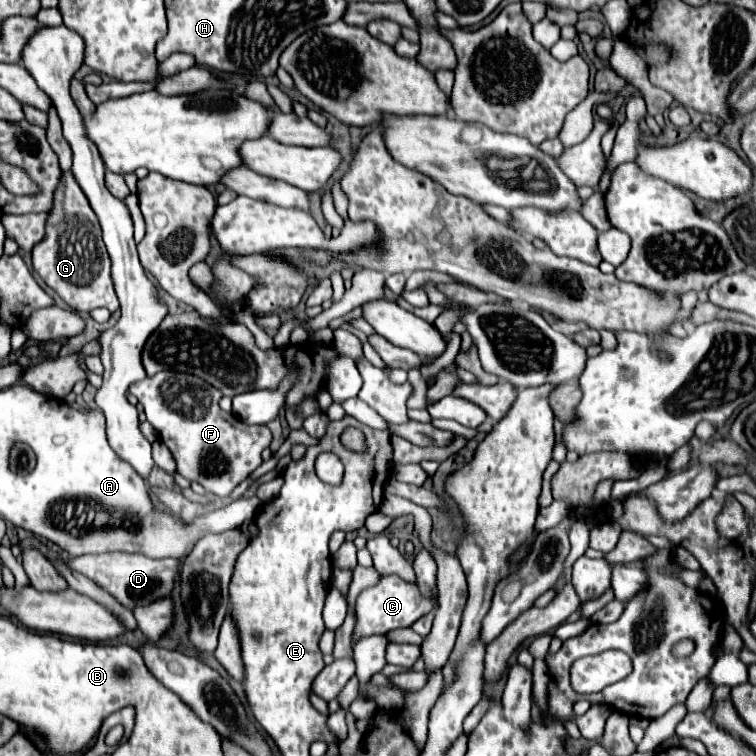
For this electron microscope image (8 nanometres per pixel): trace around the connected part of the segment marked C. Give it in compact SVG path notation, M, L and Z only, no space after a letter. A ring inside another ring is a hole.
M396 574L382 576L376 586L362 590L358 596L358 622L356 622L356 628L352 634L352 646L360 638L366 638L372 634L388 634L390 630L396 630L396 628L408 628L418 618L428 614L430 610L432 610L432 606L428 604L428 600L424 600L420 596L416 584L406 582Z

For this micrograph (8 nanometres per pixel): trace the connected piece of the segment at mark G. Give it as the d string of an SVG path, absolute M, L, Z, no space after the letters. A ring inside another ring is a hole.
M66 172L54 194L54 208L48 216L46 236L32 248L32 266L42 280L76 312L90 312L100 306L116 312L120 304L112 286L108 264L110 258L102 242L98 218L76 184L72 172Z

